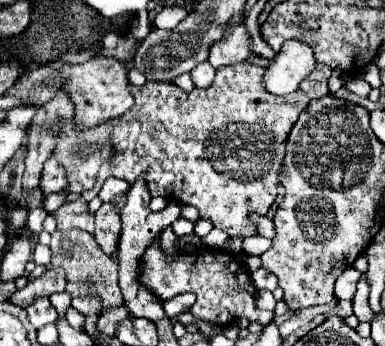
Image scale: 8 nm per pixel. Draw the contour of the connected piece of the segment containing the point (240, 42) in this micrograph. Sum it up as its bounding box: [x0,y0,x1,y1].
[208,23,254,69]

